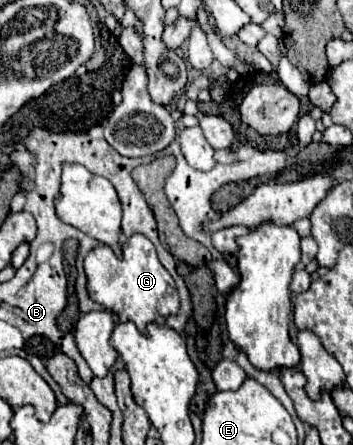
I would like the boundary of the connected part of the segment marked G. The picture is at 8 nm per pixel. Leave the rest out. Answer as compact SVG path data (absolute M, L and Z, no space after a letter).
M131 235L123 247L123 257L117 259L111 247L97 245L85 257L87 291L93 301L113 311L121 323L131 321L143 331L147 323L179 313L179 293L173 277L159 263L153 243L145 235Z

